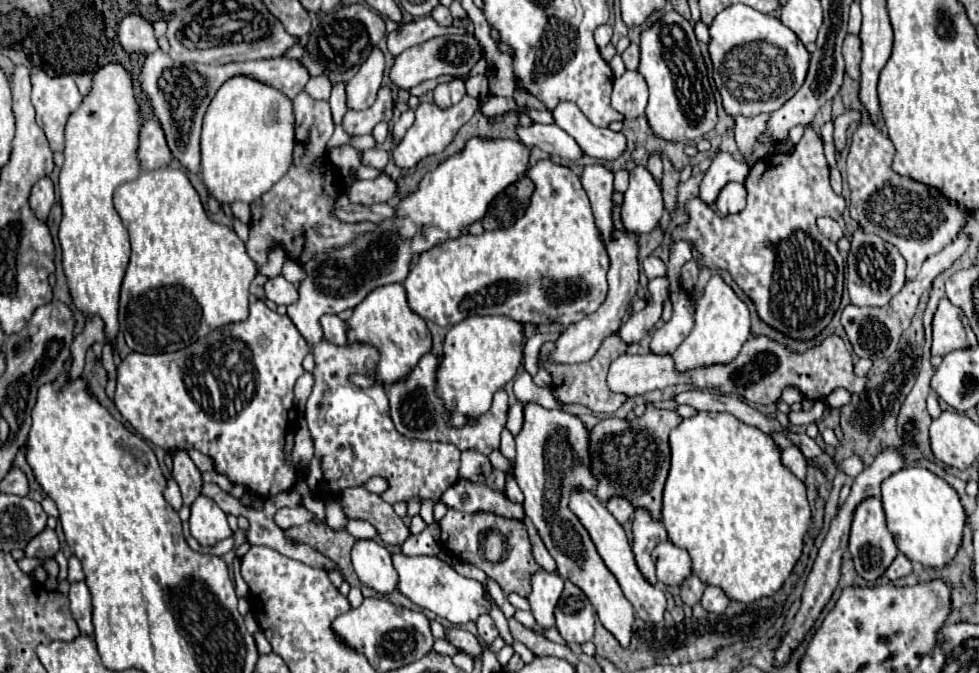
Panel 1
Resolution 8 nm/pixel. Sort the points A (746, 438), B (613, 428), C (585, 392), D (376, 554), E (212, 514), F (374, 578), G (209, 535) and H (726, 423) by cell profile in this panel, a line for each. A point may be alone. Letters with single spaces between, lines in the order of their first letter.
A H
B
C
D F
E G

